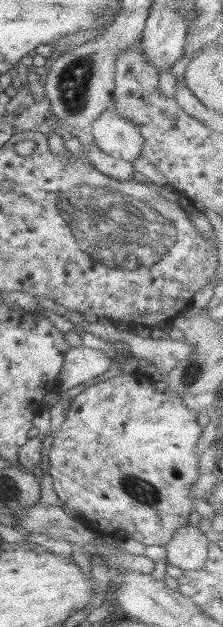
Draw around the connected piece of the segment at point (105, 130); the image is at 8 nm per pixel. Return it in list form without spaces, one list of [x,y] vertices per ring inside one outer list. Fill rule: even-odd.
[[[113,106],[106,110],[100,118],[91,122],[90,132],[94,135],[95,139],[93,142],[96,143],[96,146],[98,146],[102,152],[114,158],[132,163],[141,156],[144,137],[140,134],[138,127],[135,127],[135,124],[131,120],[122,118],[120,114],[116,114],[116,110],[114,110]]]

